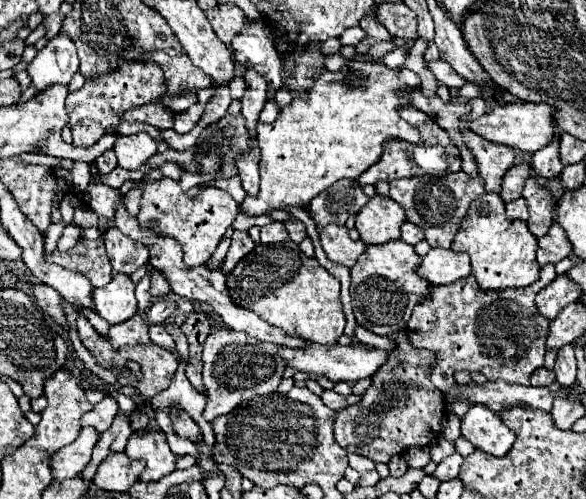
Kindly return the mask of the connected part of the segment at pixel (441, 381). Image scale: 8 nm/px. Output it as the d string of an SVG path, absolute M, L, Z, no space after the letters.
M552 264L542 266L540 278L526 288L482 292L468 280L450 286L432 286L432 298L420 302L408 322L406 334L414 348L430 350L436 362L430 366L430 380L436 388L454 386L454 372L482 372L488 380L530 384L530 374L544 364L550 320L536 308L536 294L556 278Z

